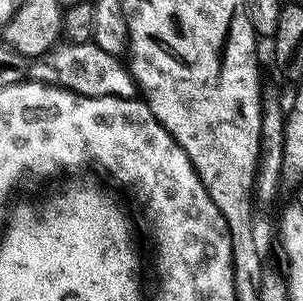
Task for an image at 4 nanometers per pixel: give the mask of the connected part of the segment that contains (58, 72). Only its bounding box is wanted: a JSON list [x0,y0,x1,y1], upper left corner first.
[28,40,139,97]

